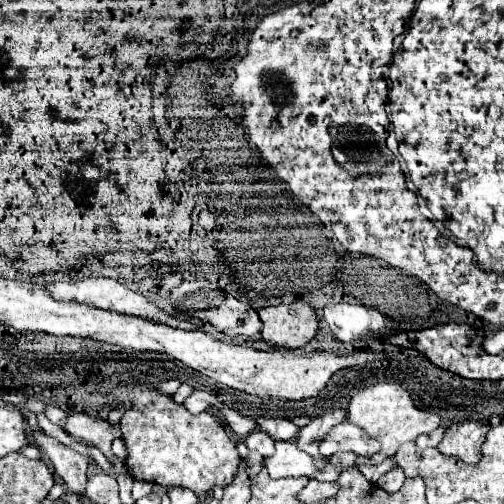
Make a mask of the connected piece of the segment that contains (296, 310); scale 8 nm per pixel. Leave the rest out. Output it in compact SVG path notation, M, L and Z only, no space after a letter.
M305 302L261 308L261 340L271 348L303 348L319 328L315 310Z

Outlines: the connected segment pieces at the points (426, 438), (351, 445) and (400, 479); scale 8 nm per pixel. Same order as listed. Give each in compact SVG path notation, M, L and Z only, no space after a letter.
M437 428L437 430L433 430L433 432L429 432L429 434L423 434L423 436L419 436L415 442L417 442L417 446L421 446L421 448L435 448L441 440L443 440L443 434L445 434L445 428Z
M345 420L333 426L333 430L325 436L325 442L321 442L319 450L323 458L331 458L337 452L353 452L357 456L371 458L379 452L379 442L373 440L363 428Z
M395 466L393 470L389 470L387 474L383 474L377 482L377 486L381 486L385 492L397 492L405 482L405 476L403 476L403 470L399 466Z

